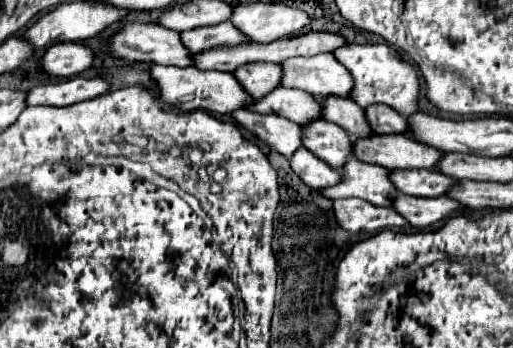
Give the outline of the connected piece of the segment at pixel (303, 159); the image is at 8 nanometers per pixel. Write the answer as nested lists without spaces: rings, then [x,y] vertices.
[[[308,149],[304,151],[296,151],[296,155],[292,155],[290,159],[294,173],[312,189],[320,191],[324,187],[332,187],[336,183],[342,181],[342,173],[332,169],[328,163],[324,163],[322,159],[318,159],[316,155],[312,155]]]

